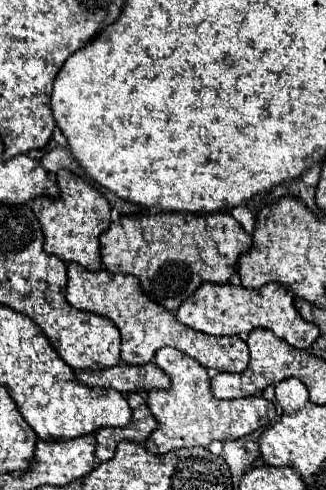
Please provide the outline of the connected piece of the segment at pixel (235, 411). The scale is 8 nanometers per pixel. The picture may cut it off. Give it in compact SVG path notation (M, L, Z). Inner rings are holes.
M162 347L154 355L154 363L168 373L172 385L168 391L152 389L148 391L148 407L158 419L158 429L146 439L146 449L154 455L168 453L178 447L208 447L214 439L228 441L240 439L256 429L268 427L276 415L276 409L262 395L220 401L210 393L210 381L206 367L196 363L192 357L184 355L180 349Z

